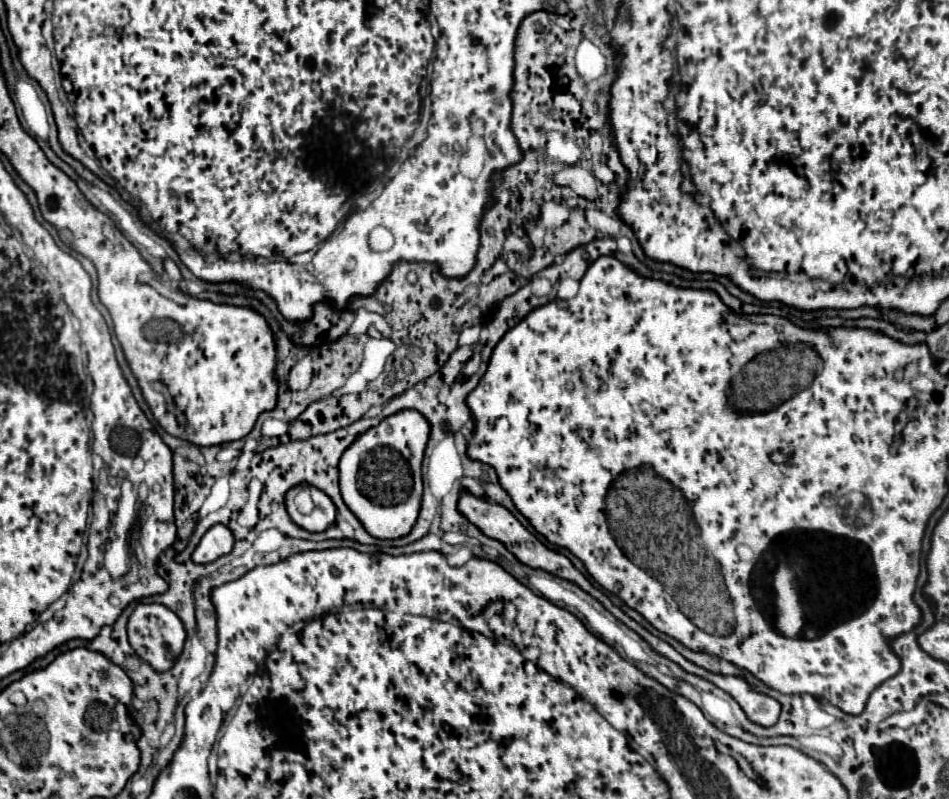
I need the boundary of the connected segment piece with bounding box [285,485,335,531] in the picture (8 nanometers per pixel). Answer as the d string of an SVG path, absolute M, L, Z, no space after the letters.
M299 485L289 489L287 495L285 495L285 503L287 503L287 511L289 511L289 517L303 529L307 531L325 531L329 525L335 523L335 505L333 501L323 493L319 491L317 487L309 487L311 489L311 499L313 499L313 511L311 513L301 513L295 505L295 495L299 493Z

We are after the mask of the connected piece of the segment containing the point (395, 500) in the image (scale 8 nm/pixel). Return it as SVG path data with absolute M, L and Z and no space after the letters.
M399 411L353 441L339 461L339 485L345 505L377 539L399 539L411 531L421 509L421 461L429 423L419 411Z

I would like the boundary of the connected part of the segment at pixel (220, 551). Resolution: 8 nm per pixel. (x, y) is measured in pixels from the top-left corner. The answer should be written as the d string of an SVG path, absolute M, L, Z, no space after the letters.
M213 525L203 535L197 549L193 551L193 561L195 563L211 563L211 561L219 559L221 555L231 553L233 543L235 543L235 539L225 525Z

